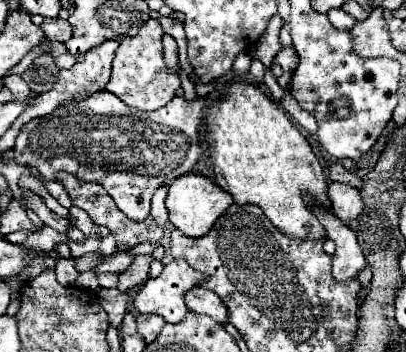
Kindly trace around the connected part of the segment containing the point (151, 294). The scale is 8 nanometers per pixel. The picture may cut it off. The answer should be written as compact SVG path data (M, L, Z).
M172 260L170 264L164 266L162 274L158 278L150 278L146 280L134 294L132 304L140 314L160 314L166 322L176 324L186 316L186 302L184 302L184 290L186 288L194 288L198 286L198 282L202 280L202 274L198 274L192 266L188 266L186 260Z

